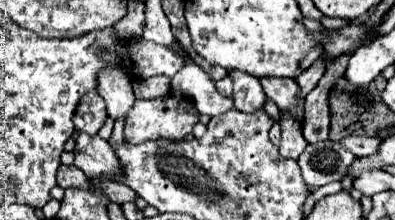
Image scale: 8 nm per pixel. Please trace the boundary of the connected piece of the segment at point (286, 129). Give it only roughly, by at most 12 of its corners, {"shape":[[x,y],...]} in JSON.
{"shape":[[280,112],[282,140],[278,150],[296,160],[308,146],[302,124]]}

